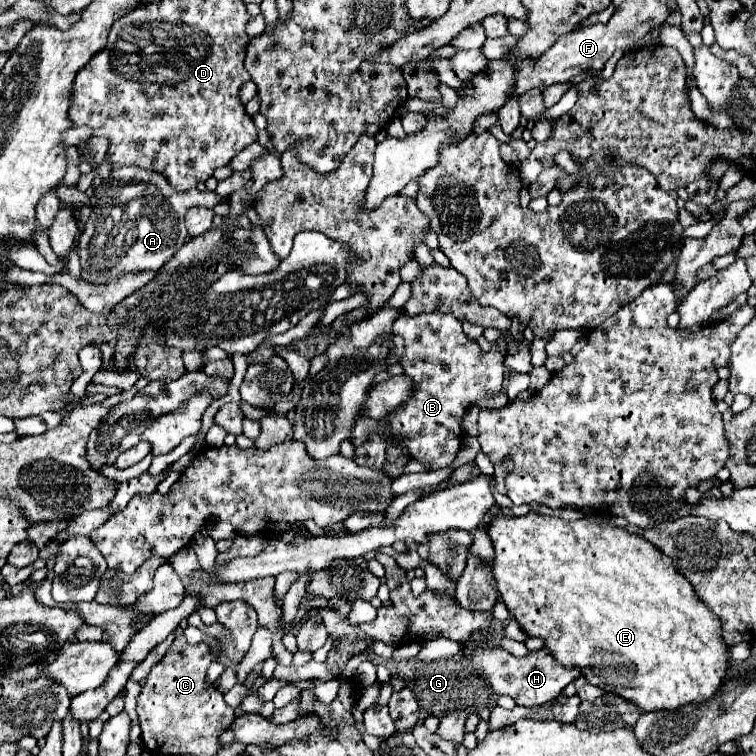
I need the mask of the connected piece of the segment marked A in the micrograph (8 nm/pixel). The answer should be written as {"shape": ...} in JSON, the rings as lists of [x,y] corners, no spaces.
{"shape":[[[124,166],[112,170],[108,178],[92,194],[92,214],[86,232],[78,236],[78,254],[82,262],[82,278],[88,284],[108,284],[118,274],[160,270],[186,244],[188,230],[184,216],[188,208],[213,208],[226,202],[215,192],[188,190],[178,192],[170,186],[164,174],[140,170],[138,166]]]}

